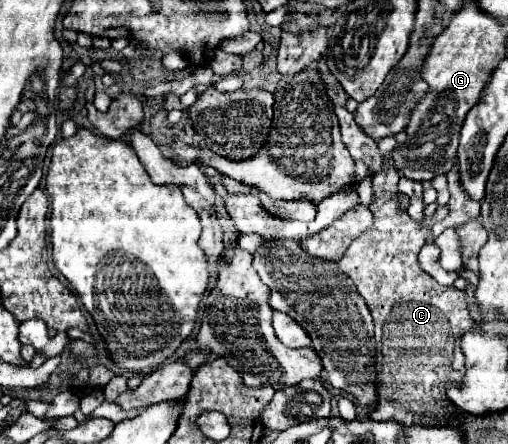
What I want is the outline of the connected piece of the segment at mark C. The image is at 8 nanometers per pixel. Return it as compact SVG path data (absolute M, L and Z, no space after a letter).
M386 157L382 171L372 181L374 201L368 209L374 215L374 223L350 243L338 261L338 269L354 281L376 323L378 407L372 419L394 419L404 425L436 425L446 419L446 413L452 413L444 385L458 383L464 375L464 369L456 371L452 367L454 347L460 343L462 333L476 323L470 319L464 291L444 287L420 269L418 253L430 231L422 229L400 207L398 179L400 173L392 167L390 157Z

